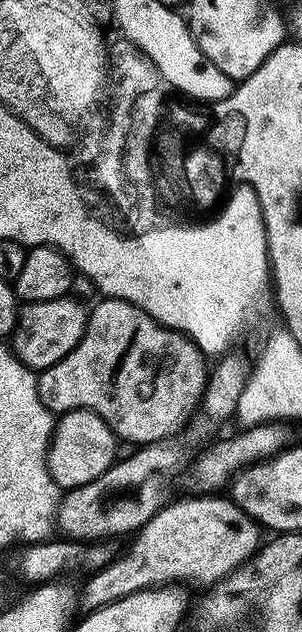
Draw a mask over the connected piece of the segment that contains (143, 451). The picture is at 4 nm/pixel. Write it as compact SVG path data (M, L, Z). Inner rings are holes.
M175 440L159 441L134 449L127 458L118 459L93 482L68 489L61 497L56 529L74 541L97 542L107 536L125 536L143 528L145 522L164 507L169 494L169 476L186 463L184 448Z

